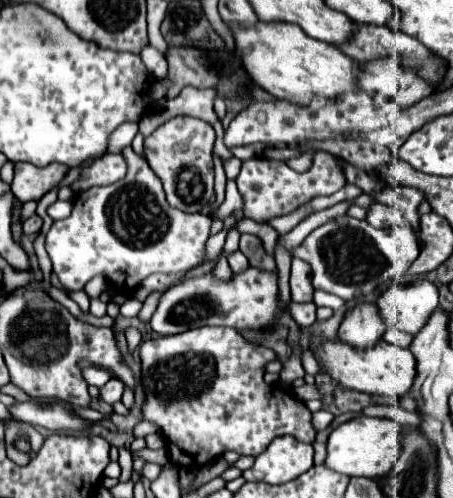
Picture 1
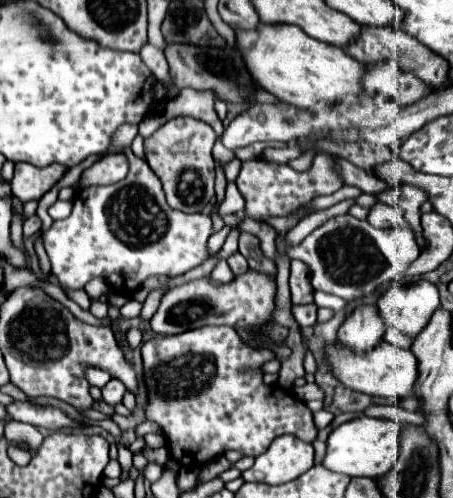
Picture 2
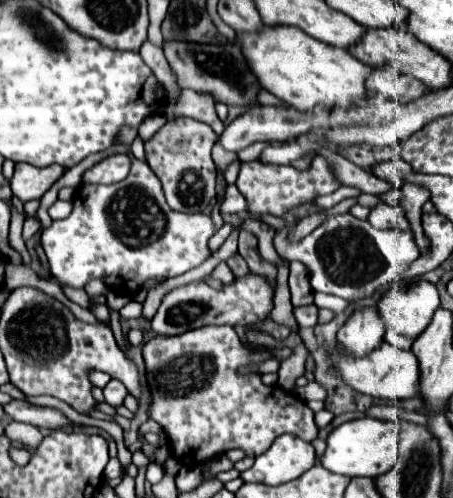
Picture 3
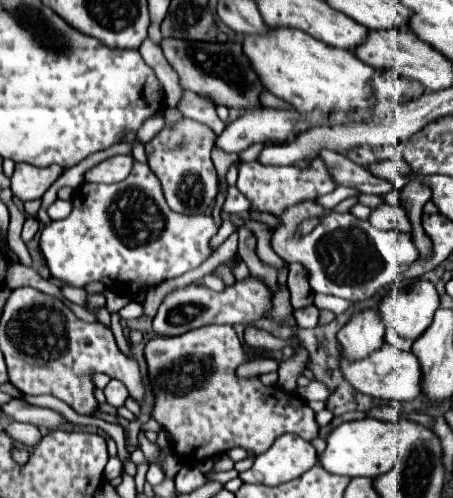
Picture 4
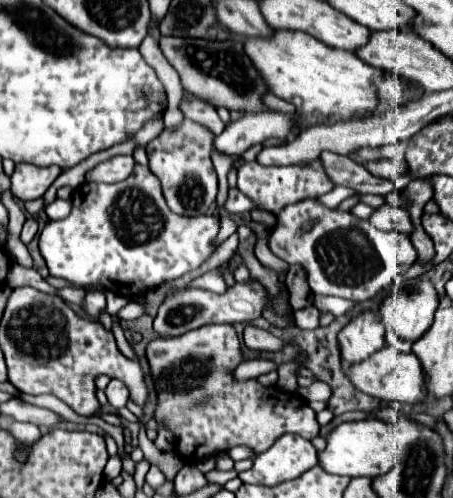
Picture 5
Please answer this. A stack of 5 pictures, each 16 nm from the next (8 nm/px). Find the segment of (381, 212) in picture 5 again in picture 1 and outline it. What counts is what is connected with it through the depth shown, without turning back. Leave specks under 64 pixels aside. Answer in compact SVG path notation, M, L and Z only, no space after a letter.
M370 204L368 206L368 214L366 214L366 222L372 224L374 228L390 228L390 226L398 226L404 222L400 210L388 206L388 204Z

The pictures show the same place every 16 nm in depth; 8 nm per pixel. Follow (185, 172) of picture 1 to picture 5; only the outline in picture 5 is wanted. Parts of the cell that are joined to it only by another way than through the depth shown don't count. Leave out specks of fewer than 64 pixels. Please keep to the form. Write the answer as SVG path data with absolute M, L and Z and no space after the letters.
M184 118L176 130L164 128L160 136L156 136L152 142L146 144L148 166L160 178L164 198L172 212L184 216L196 216L206 214L210 204L214 204L218 194L218 178L210 160L212 142L214 134L206 126Z

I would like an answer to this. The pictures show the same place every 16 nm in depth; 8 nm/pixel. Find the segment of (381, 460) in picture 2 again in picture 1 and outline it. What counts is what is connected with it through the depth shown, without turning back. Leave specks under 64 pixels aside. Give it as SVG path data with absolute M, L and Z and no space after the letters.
M356 416L328 436L328 456L326 466L346 474L346 476L364 476L364 478L382 478L392 472L394 462L402 452L402 426L390 418L368 418Z

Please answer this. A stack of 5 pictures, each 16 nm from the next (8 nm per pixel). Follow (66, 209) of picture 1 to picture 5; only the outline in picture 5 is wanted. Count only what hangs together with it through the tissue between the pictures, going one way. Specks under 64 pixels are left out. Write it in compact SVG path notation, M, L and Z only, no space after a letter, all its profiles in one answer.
M56 198L56 200L46 208L46 212L48 212L48 218L50 218L50 220L58 220L58 218L66 218L66 216L70 214L70 208L72 208L70 200L60 200L60 198Z

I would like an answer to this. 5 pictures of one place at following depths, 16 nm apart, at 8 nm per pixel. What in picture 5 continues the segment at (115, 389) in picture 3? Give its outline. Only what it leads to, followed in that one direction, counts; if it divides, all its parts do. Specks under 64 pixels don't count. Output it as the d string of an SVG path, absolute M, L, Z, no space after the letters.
M110 380L110 384L106 386L106 390L104 390L104 394L106 394L106 398L108 398L108 402L118 410L118 408L124 408L126 406L126 400L128 400L128 388L124 386L124 382L120 382L120 380Z

